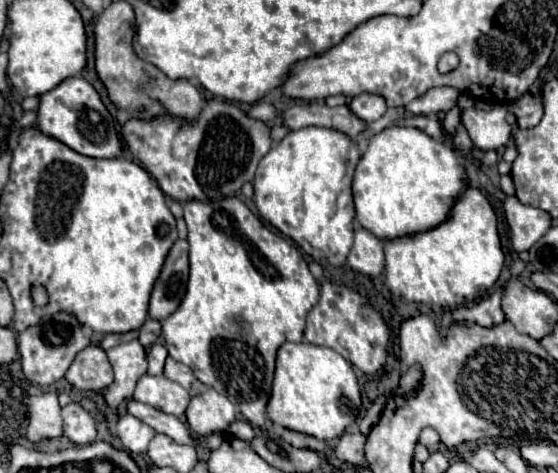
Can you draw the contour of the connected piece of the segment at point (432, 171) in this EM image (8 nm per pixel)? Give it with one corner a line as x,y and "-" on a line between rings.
390,126
370,136
368,148
352,180
352,194
358,222
382,240
430,230
444,222
450,206
464,190
464,166
454,152
440,140
410,126

